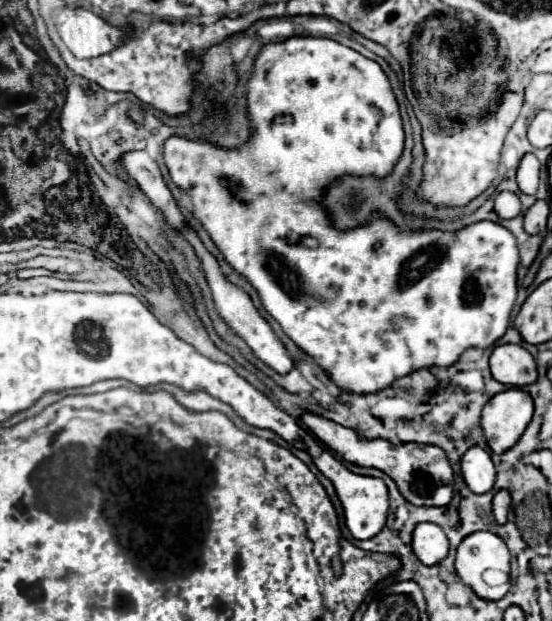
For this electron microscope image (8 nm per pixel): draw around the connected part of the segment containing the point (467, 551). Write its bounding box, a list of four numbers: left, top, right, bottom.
[455,531,511,601]

